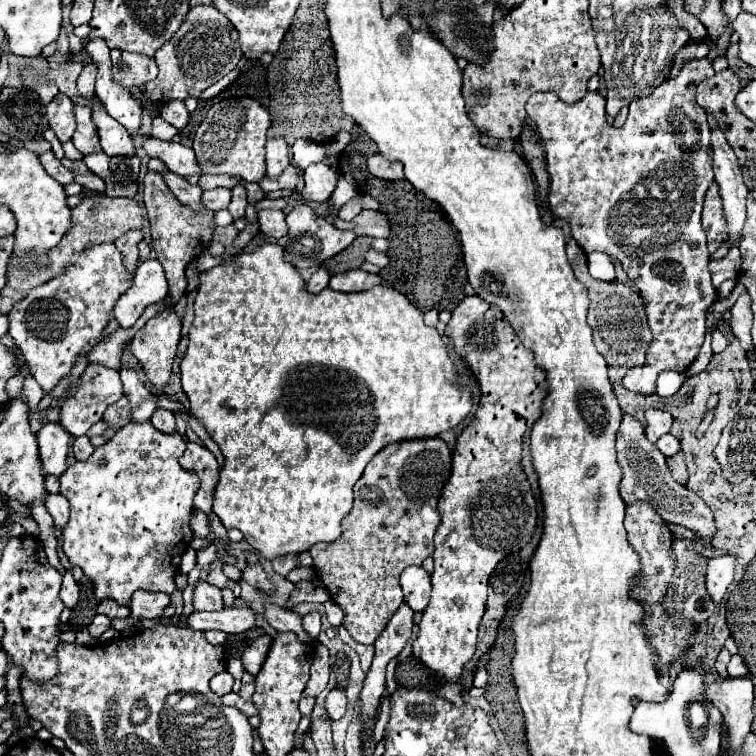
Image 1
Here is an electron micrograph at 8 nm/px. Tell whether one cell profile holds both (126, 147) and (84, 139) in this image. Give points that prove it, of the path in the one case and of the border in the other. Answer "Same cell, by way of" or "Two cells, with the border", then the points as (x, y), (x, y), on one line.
Two cells, with the border (91, 108), (91, 119), (95, 124), (97, 133), (99, 134), (102, 152)

